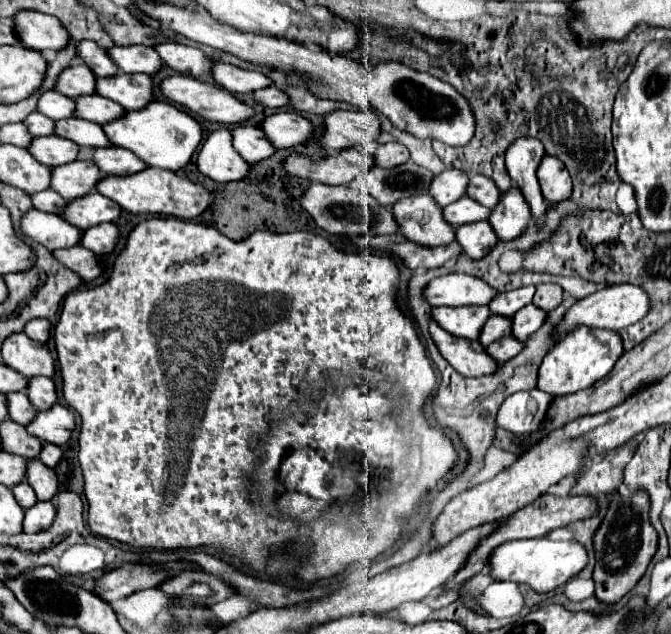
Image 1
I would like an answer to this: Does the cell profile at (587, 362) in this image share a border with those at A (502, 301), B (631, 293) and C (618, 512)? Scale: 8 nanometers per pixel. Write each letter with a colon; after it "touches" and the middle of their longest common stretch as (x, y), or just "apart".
A: apart
B: touches (587, 329)
C: apart

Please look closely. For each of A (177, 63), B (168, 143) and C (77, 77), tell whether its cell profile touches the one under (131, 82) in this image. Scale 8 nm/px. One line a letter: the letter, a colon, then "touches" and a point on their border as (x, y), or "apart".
A: apart
B: touches (140, 107)
C: touches (94, 84)

